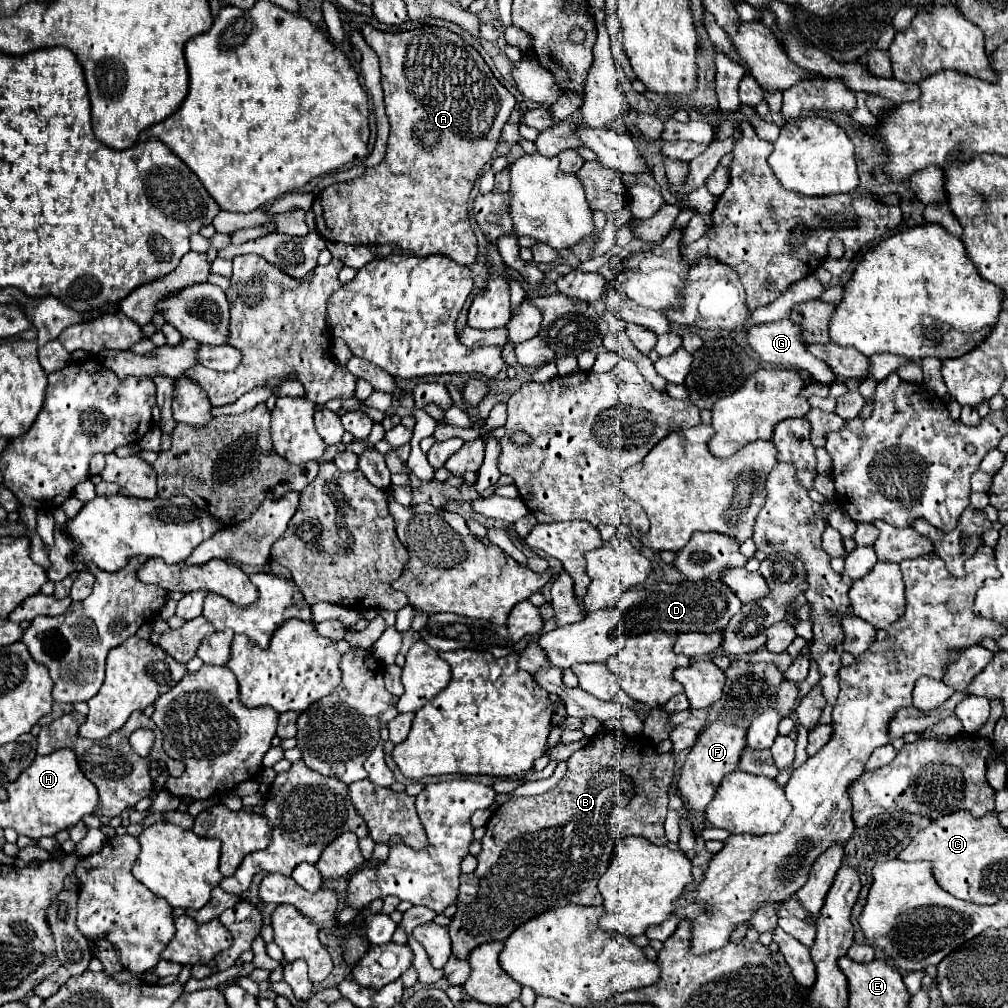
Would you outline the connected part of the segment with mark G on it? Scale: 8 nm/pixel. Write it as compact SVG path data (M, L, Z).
M780 320L780 322L768 322L768 324L756 324L750 332L748 332L748 342L750 346L760 354L762 360L770 362L770 364L782 364L782 366L790 366L796 370L808 370L818 382L822 384L832 384L838 380L838 376L830 370L830 366L826 362L820 362L818 358L814 358L808 350L806 350L806 342L802 340L802 328L796 326L792 320Z

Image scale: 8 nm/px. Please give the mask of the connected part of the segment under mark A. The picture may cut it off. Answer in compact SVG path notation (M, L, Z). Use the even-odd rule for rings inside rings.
M364 24L362 28L364 40L372 46L372 50L378 54L380 60L380 72L382 72L382 90L384 90L384 104L386 104L386 116L390 120L390 136L388 136L388 150L384 160L374 166L368 168L360 178L354 178L350 182L338 182L328 186L326 190L320 192L320 196L314 200L314 214L316 214L316 228L318 232L330 240L330 242L344 242L344 244L388 244L394 242L400 246L400 250L404 252L412 252L414 256L432 256L432 254L442 254L452 258L458 264L470 266L476 260L476 236L472 232L470 226L470 218L468 218L468 198L470 198L470 190L474 188L474 180L478 178L478 172L482 170L484 164L488 164L492 160L494 148L498 144L500 138L500 130L502 126L508 122L510 112L516 106L514 96L496 80L496 76L492 74L492 70L488 68L488 64L484 62L484 58L470 46L466 44L458 34L450 32L448 28L440 28L440 26L420 26L414 30L404 30L404 32L382 32L376 28L370 28L368 24Z

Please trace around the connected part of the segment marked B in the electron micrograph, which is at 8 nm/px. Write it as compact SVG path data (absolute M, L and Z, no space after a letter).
M616 728L616 730L604 730L598 732L594 738L588 740L586 746L582 746L580 750L576 750L570 756L568 762L568 772L564 774L564 778L550 788L544 794L538 796L518 796L508 800L504 806L500 806L492 818L488 820L488 828L486 828L486 836L482 838L482 852L476 856L478 858L478 868L472 874L462 874L460 876L460 894L458 894L458 910L448 926L450 930L450 938L452 938L452 952L458 958L466 958L476 946L484 944L484 942L492 942L492 940L506 940L518 926L526 924L530 918L546 912L546 910L554 910L558 906L568 906L568 904L580 904L580 906L602 906L602 896L596 888L598 878L606 872L608 860L610 860L610 844L614 846L618 840L634 834L634 836L642 836L658 846L666 846L668 838L664 834L664 820L668 814L668 790L674 778L674 754L658 754L656 746L652 746L644 736L626 736L624 730Z

